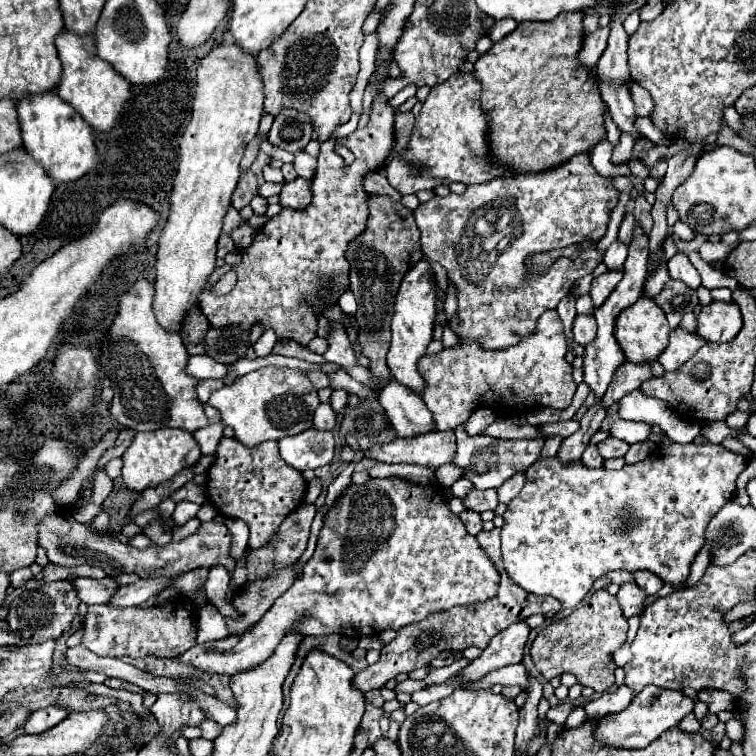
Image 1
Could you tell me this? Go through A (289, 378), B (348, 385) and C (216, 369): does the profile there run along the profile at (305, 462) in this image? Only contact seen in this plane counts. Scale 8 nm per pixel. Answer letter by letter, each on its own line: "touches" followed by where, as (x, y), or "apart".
A: touches (295, 433)
B: apart
C: apart

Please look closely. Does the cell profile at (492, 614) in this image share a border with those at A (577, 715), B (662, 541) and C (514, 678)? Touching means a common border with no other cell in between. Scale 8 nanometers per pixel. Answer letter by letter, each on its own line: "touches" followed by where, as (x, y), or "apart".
A: apart
B: touches (517, 583)
C: apart

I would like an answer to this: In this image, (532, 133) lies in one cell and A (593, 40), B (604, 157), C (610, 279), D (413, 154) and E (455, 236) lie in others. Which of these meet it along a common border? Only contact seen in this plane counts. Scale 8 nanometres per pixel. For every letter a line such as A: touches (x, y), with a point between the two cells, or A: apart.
A: touches (578, 58)
B: touches (597, 143)
C: apart
D: touches (487, 125)
E: touches (549, 169)

